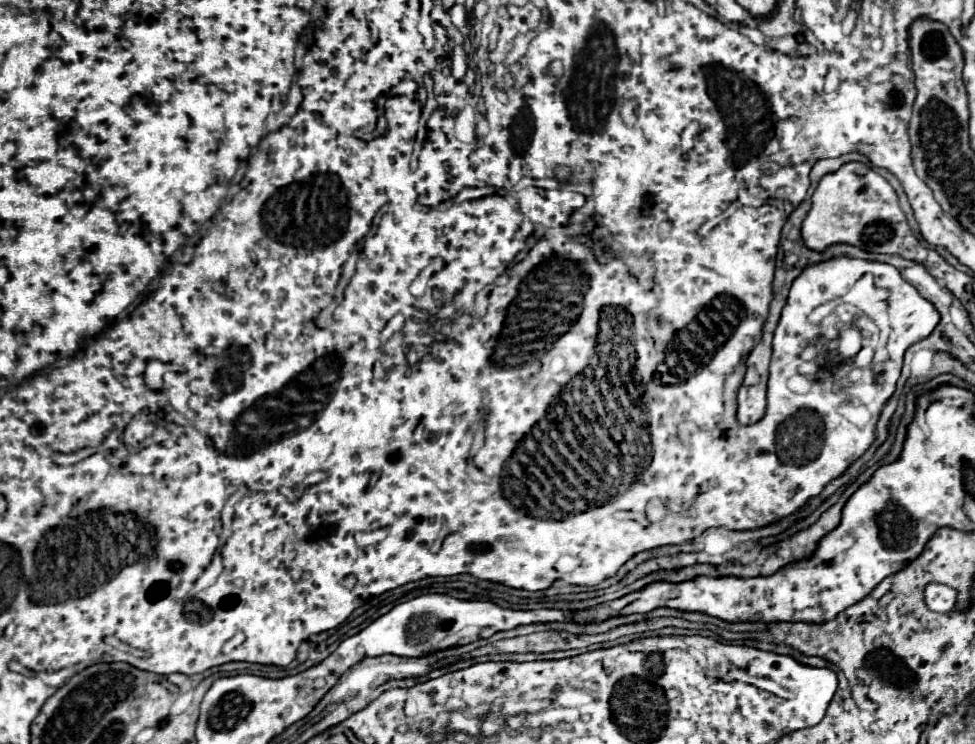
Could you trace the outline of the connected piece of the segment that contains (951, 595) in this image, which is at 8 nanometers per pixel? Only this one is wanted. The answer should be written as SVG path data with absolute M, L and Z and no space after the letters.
M931 583L927 585L925 589L925 603L928 608L938 613L949 613L955 609L955 603L957 603L957 591L953 587L947 587L947 585L937 585L937 583Z

